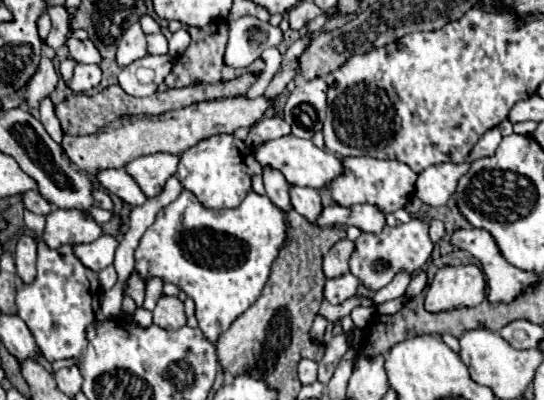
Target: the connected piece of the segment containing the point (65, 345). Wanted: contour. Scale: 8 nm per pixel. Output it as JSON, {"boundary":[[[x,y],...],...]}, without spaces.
{"boundary":[[[36,236],[38,242],[38,274],[34,278],[34,282],[24,284],[18,282],[16,286],[16,308],[18,308],[18,316],[26,322],[26,326],[30,328],[36,346],[40,348],[42,356],[48,362],[54,360],[66,360],[66,358],[78,358],[84,348],[86,348],[86,326],[96,318],[96,310],[94,304],[100,304],[100,284],[98,284],[98,276],[96,272],[84,268],[80,264],[80,260],[74,256],[72,246],[62,246],[62,248],[48,248],[42,236]]]}

